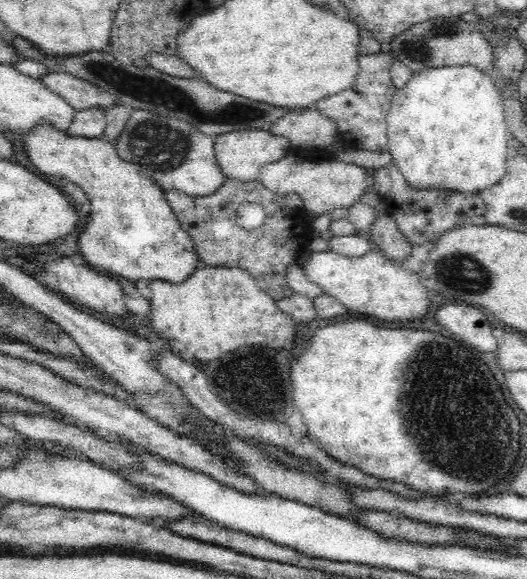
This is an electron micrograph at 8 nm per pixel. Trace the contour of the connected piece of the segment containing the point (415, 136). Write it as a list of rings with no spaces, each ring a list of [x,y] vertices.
[[[471,64],[431,67],[415,72],[403,88],[396,89],[387,114],[388,150],[413,188],[446,188],[481,192],[506,174],[508,140],[501,92],[485,71]]]

